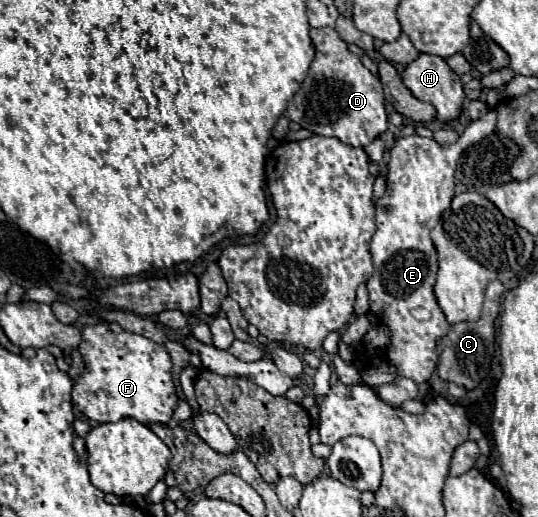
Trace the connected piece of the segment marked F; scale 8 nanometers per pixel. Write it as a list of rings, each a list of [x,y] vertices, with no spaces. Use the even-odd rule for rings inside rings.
[[[97,324],[97,326],[87,326],[83,328],[83,340],[79,344],[79,352],[83,356],[85,368],[79,378],[73,380],[73,404],[89,418],[95,422],[117,422],[121,418],[135,418],[145,426],[151,424],[169,424],[173,410],[177,408],[177,394],[175,386],[171,380],[171,360],[165,348],[145,336],[131,334],[131,332],[111,332],[109,324]]]

